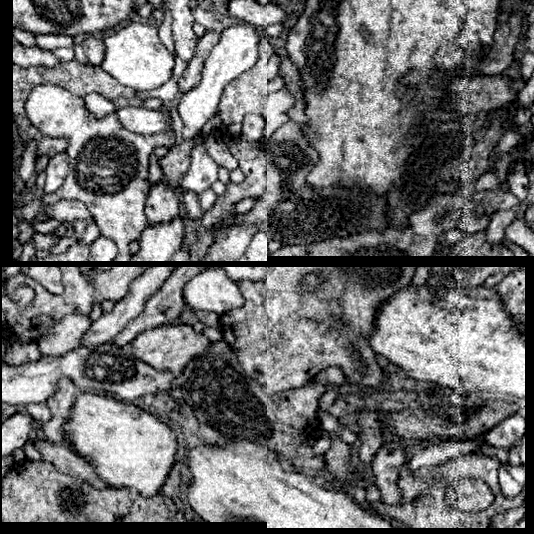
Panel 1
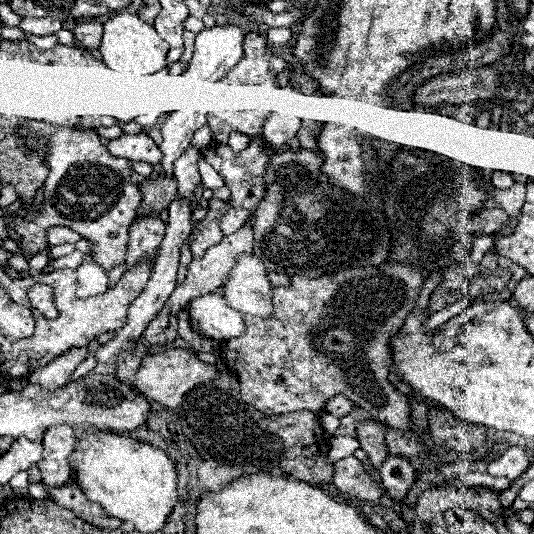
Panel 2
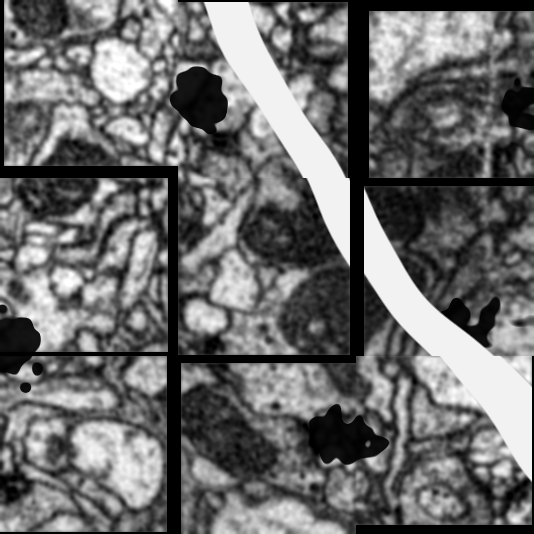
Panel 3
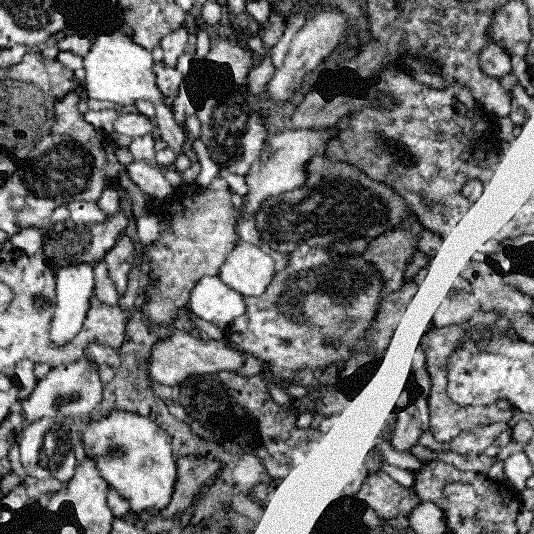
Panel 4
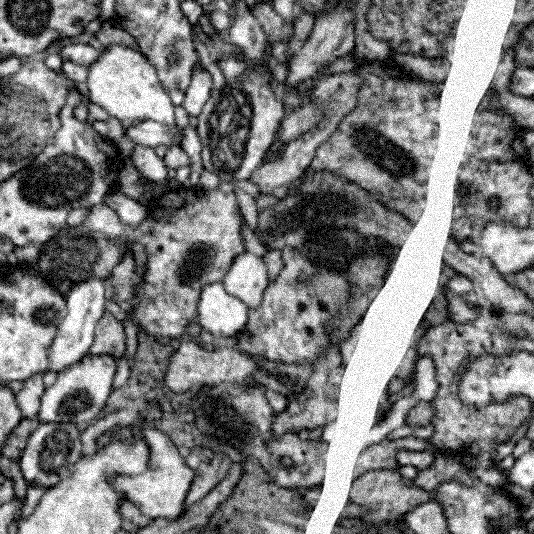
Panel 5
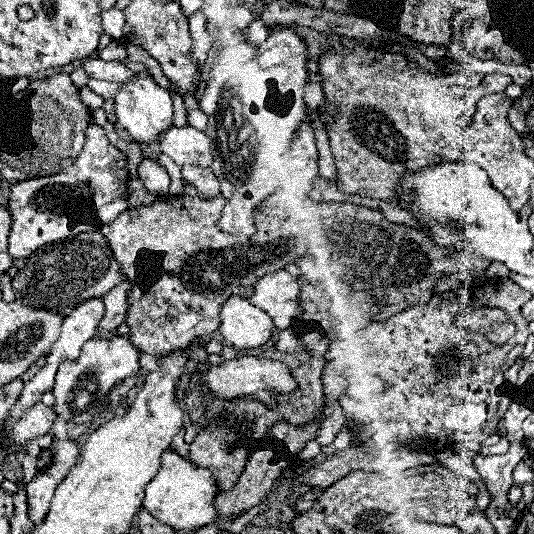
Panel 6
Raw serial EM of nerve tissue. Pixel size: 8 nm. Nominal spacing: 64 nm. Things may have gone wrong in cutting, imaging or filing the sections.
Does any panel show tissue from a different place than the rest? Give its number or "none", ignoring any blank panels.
none

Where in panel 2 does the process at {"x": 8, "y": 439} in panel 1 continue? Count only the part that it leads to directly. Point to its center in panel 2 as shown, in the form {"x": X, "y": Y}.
{"x": 24, "y": 453}

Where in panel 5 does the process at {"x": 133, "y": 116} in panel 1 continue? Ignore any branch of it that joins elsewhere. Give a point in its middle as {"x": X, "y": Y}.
{"x": 149, "y": 133}

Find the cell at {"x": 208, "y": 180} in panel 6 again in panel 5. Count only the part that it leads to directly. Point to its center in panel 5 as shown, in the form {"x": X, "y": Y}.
{"x": 174, "y": 158}

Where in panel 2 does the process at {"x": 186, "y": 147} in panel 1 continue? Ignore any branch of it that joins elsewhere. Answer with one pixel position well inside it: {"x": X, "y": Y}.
{"x": 158, "y": 193}

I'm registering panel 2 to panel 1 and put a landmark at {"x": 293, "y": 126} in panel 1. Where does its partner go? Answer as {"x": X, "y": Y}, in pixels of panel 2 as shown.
{"x": 292, "y": 148}

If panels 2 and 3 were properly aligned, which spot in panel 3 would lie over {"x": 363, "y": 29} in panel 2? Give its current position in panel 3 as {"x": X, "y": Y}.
{"x": 384, "y": 44}

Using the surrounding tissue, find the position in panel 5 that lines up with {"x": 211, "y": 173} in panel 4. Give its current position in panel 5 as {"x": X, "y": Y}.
{"x": 212, "y": 179}

